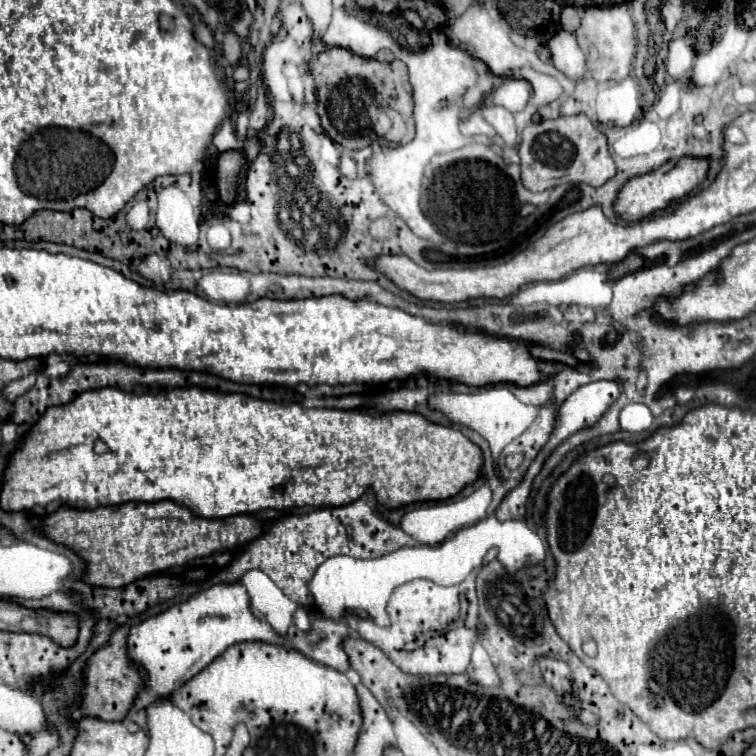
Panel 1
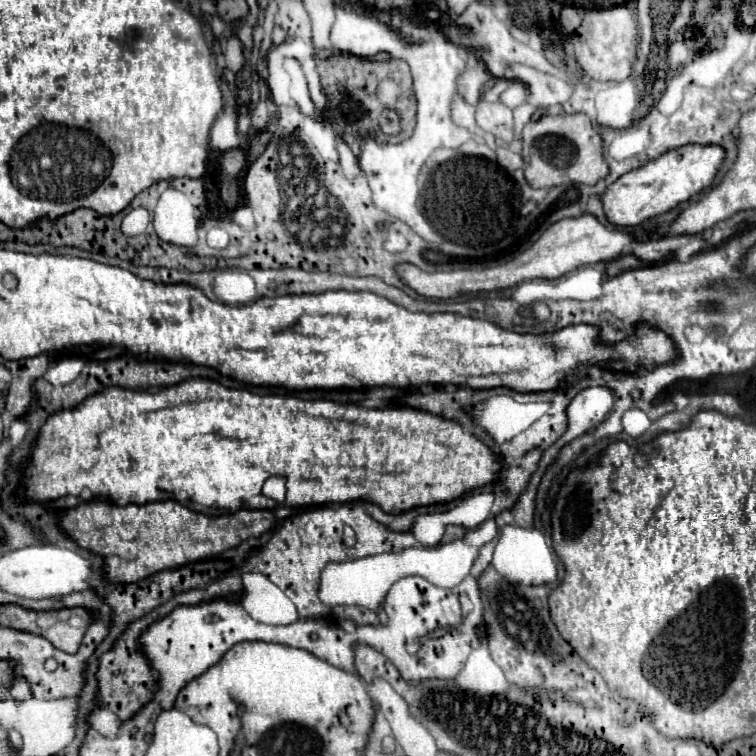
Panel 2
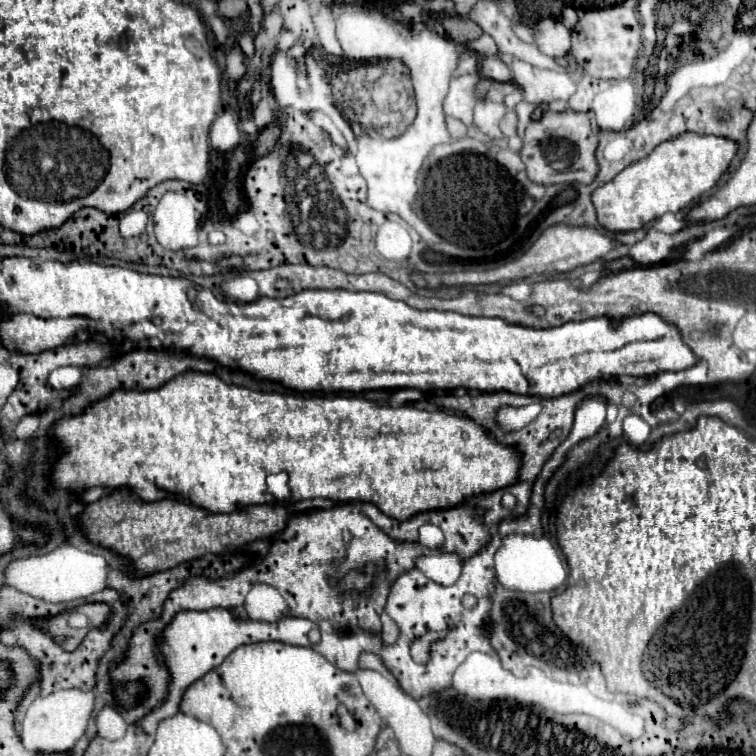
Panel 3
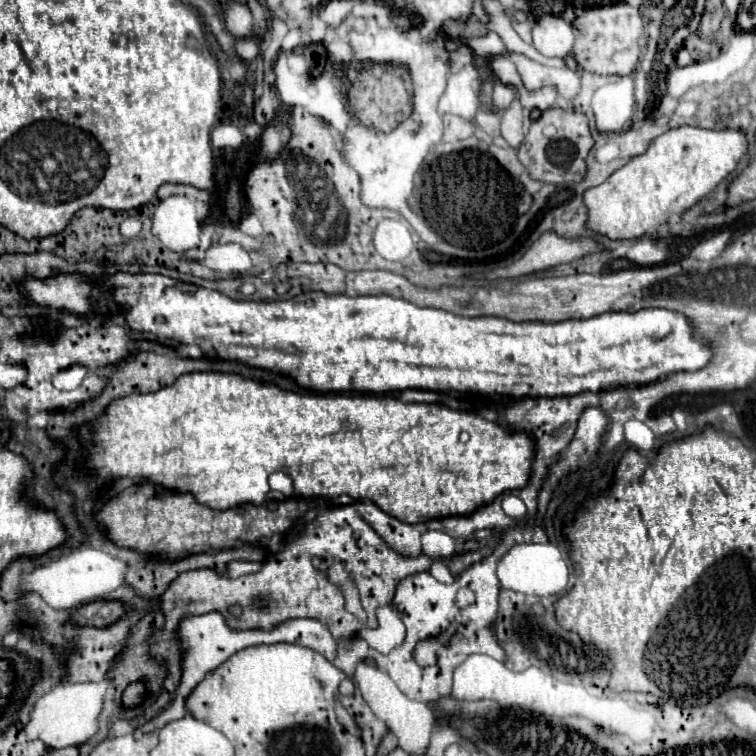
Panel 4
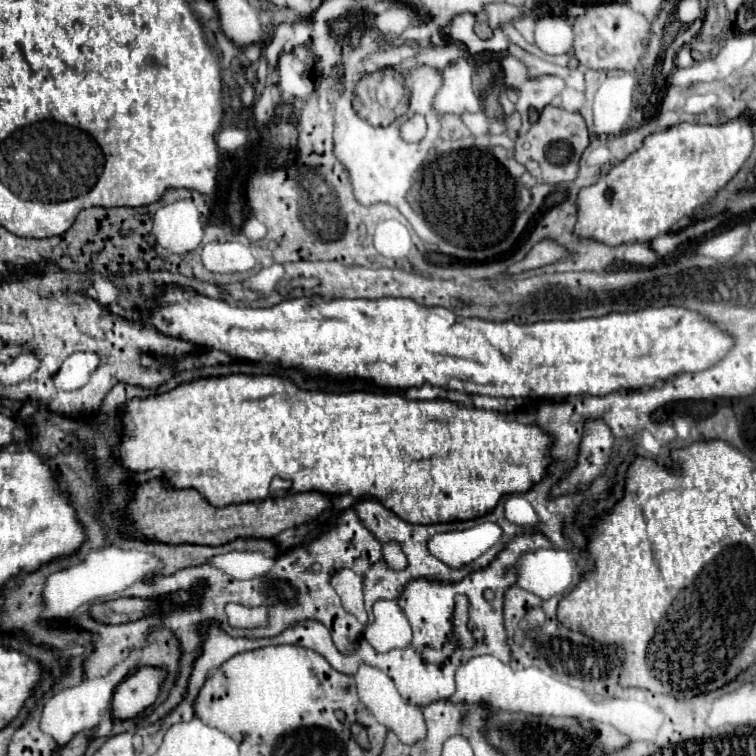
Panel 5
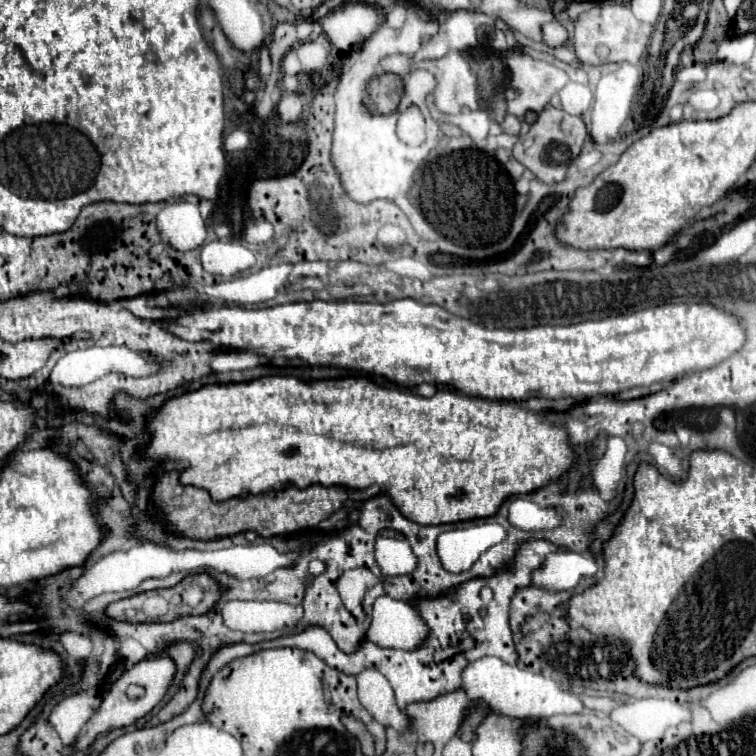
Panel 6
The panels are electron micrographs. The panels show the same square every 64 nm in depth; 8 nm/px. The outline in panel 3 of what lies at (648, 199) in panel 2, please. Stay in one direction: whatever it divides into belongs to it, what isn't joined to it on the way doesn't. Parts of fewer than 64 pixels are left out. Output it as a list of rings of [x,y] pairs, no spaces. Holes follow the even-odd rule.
[[[688,132],[668,140],[644,160],[624,168],[612,182],[594,190],[592,202],[598,212],[598,222],[612,232],[626,232],[642,228],[666,212],[678,212],[718,182],[734,154],[736,144],[728,138],[698,136]]]

